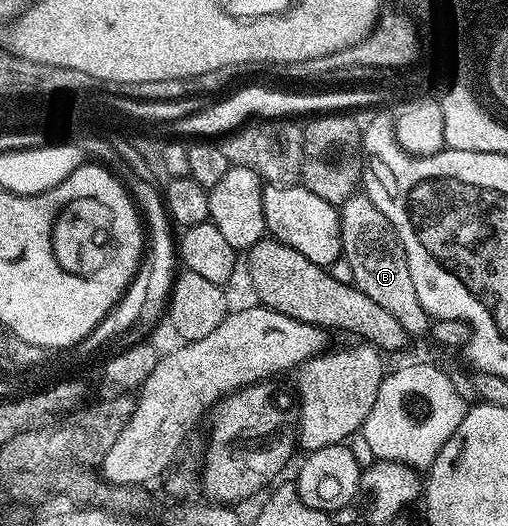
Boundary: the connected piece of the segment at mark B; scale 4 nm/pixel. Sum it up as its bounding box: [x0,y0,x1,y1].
[338,191,432,336]

